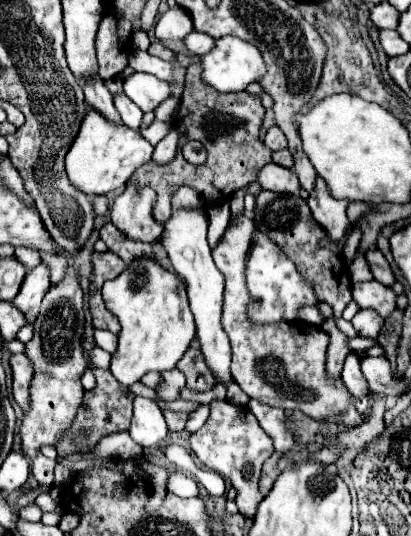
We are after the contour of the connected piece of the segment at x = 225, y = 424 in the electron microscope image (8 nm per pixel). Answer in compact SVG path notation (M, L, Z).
M228 400L210 402L210 418L198 432L192 434L190 446L204 466L230 480L230 484L236 488L236 504L240 514L246 518L254 518L262 500L262 494L258 490L260 470L264 460L272 456L274 446L272 438L266 436L252 412L248 412L248 408L244 406L234 406Z

